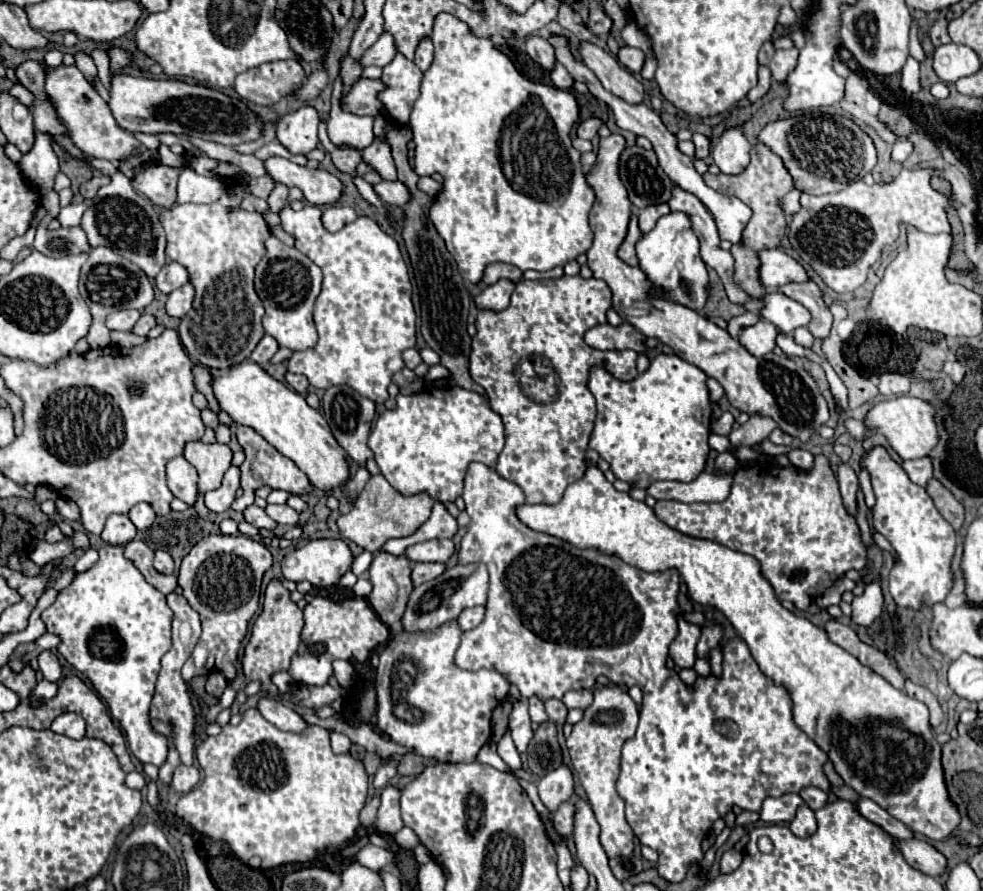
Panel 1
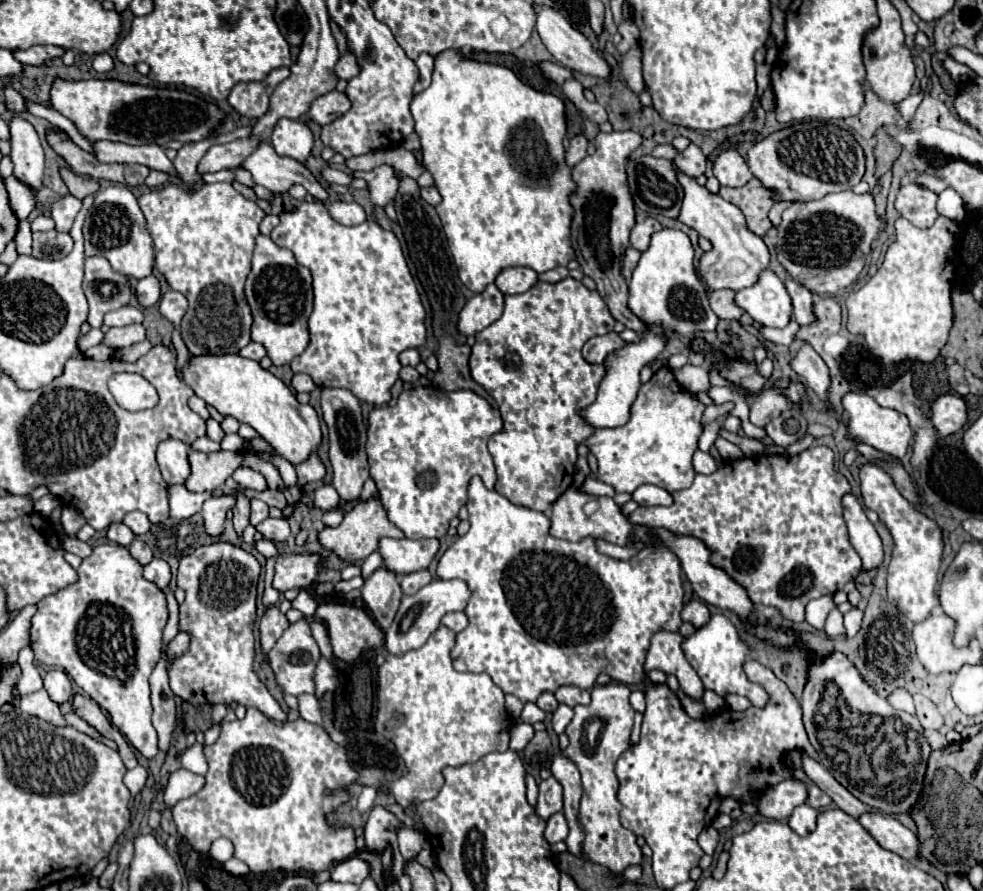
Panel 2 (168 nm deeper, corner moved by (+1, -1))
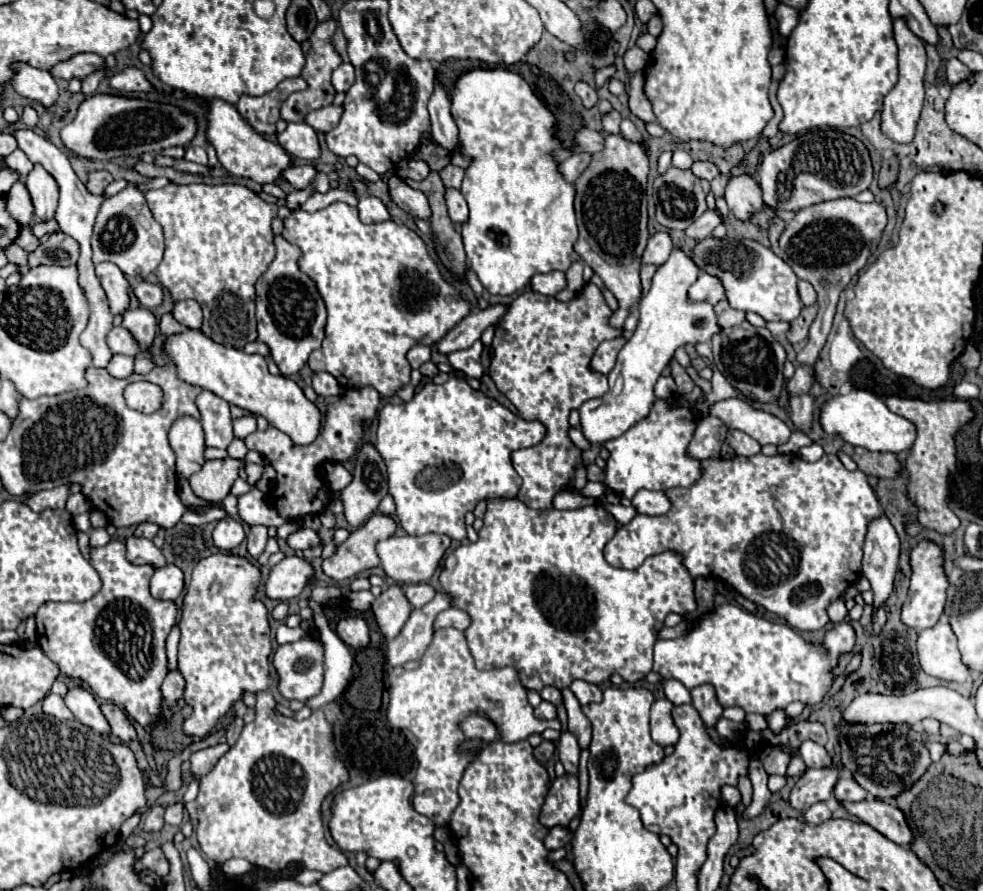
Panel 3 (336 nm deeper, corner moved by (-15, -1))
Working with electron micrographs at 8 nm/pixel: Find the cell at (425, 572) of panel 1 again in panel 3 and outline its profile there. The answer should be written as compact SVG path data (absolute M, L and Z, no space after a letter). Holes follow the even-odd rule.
M412 583L412 585L404 587L404 593L406 593L408 601L412 603L412 607L424 607L436 595L434 587L428 583Z

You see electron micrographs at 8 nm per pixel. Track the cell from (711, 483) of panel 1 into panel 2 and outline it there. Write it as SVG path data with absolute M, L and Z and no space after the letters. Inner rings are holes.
M640 485L634 493L632 493L632 501L636 501L638 505L670 505L672 503L672 495L656 485Z

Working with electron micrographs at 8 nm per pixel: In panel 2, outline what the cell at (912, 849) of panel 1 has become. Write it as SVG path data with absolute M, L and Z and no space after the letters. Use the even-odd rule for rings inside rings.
M868 811L858 817L860 825L888 851L914 861L918 859L918 837L904 827L894 817L884 817L884 813Z

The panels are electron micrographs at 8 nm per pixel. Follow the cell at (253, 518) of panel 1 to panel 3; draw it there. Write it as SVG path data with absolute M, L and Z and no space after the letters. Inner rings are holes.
M300 527L298 531L294 531L290 537L288 537L288 545L294 549L294 551L304 551L308 547L314 547L318 545L320 537L316 535L316 531L308 529L308 527Z

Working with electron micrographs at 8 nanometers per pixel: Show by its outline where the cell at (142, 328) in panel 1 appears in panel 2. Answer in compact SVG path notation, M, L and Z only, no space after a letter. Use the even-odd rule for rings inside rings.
M128 325L128 327L110 327L104 333L102 345L110 347L110 349L124 349L130 347L138 341L144 341L146 331L142 325Z

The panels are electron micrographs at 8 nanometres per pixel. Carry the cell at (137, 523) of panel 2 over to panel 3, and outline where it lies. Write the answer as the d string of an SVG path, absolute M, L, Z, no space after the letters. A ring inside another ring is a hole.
M140 523L134 531L134 535L140 535L140 537L146 537L146 539L154 539L154 535L158 533L158 525L156 523Z

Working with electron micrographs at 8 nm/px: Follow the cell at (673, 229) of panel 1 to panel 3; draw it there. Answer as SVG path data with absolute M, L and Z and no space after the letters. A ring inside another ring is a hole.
M674 247L670 259L656 269L652 277L652 287L638 305L640 323L632 339L628 339L628 343L620 349L614 369L608 373L610 391L604 397L590 399L580 407L582 433L590 443L604 443L608 439L616 439L636 423L646 419L652 409L652 403L656 401L656 379L674 357L674 351L688 343L706 343L712 339L712 335L722 331L714 305L710 305L708 301L688 299L688 289L698 279L698 275L700 267L680 247Z

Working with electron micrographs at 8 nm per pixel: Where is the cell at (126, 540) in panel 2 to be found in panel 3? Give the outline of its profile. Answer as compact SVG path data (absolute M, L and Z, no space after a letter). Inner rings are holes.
M128 537L126 539L126 545L128 545L128 555L126 559L130 563L150 563L154 567L164 567L166 565L166 559L162 555L162 551L150 541L150 539L144 539L144 537Z

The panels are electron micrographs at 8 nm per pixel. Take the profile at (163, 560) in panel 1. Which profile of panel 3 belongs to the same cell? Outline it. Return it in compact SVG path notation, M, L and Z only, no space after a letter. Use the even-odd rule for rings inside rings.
M164 565L156 569L150 581L150 593L156 599L176 599L184 589L184 573L176 565Z

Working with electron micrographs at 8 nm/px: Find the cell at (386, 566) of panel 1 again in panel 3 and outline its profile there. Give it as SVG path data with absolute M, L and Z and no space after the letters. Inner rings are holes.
M390 585L380 593L380 597L376 597L372 611L382 635L386 639L392 639L404 627L412 611L412 605L408 603L404 589L400 585Z

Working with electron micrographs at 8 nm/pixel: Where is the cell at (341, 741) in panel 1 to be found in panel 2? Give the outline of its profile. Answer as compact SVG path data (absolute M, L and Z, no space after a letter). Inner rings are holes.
M300 695L298 697L298 711L300 711L302 719L306 719L310 723L316 723L316 725L322 725L320 703L314 695Z

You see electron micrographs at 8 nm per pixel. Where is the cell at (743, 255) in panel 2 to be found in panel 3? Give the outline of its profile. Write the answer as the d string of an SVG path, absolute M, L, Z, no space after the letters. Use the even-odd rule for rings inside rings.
M700 273L698 281L690 287L690 299L692 301L708 301L716 305L720 299L726 297L726 289L722 285L722 279L710 273Z

